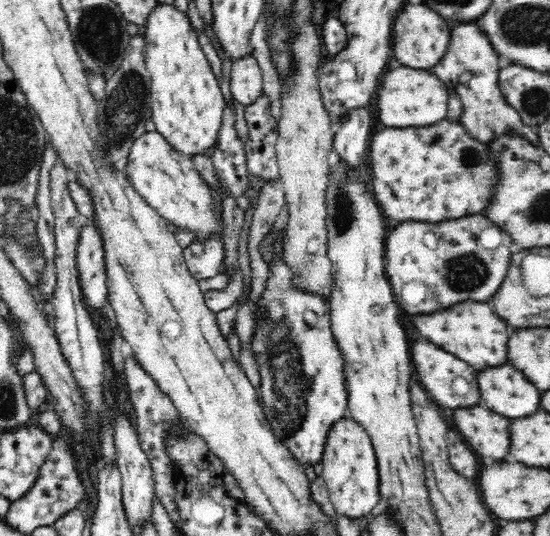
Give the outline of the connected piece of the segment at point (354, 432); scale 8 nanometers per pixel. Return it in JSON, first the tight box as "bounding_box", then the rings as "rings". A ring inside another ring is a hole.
{"bounding_box":[323,416,380,520],"rings":[[[350,416],[338,420],[330,428],[324,447],[323,475],[328,495],[337,516],[352,520],[367,517],[378,504],[380,498],[380,475],[376,452],[367,431]]]}

